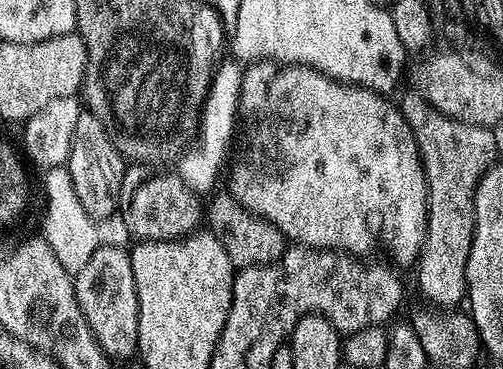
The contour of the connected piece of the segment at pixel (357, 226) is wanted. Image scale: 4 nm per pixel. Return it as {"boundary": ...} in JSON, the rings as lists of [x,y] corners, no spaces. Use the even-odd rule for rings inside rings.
{"boundary":[[[258,60],[252,62],[252,64],[250,64],[241,74],[241,94],[239,95],[239,107],[237,108],[237,116],[239,118],[239,144],[236,146],[235,152],[232,154],[231,164],[227,169],[227,177],[229,173],[229,185],[227,185],[228,192],[232,193],[233,198],[235,198],[239,203],[243,203],[243,207],[247,207],[250,213],[256,213],[258,217],[262,217],[264,221],[269,221],[274,225],[274,227],[276,227],[276,229],[278,229],[278,231],[280,231],[290,242],[299,245],[307,245],[310,249],[336,249],[350,255],[369,255],[369,252],[371,252],[376,245],[382,245],[382,247],[389,252],[390,259],[388,258],[388,260],[392,262],[394,266],[412,266],[414,262],[416,262],[417,258],[420,257],[421,244],[425,242],[425,224],[427,223],[427,179],[425,178],[425,172],[423,171],[423,163],[421,162],[421,156],[419,155],[419,147],[415,143],[415,135],[411,131],[411,127],[407,123],[407,119],[403,119],[400,108],[398,108],[394,102],[392,105],[389,100],[390,98],[388,96],[377,93],[373,89],[364,89],[358,85],[345,84],[342,81],[333,80],[325,73],[321,73],[319,70],[313,69],[311,66],[282,64],[279,61],[272,60]]]}

